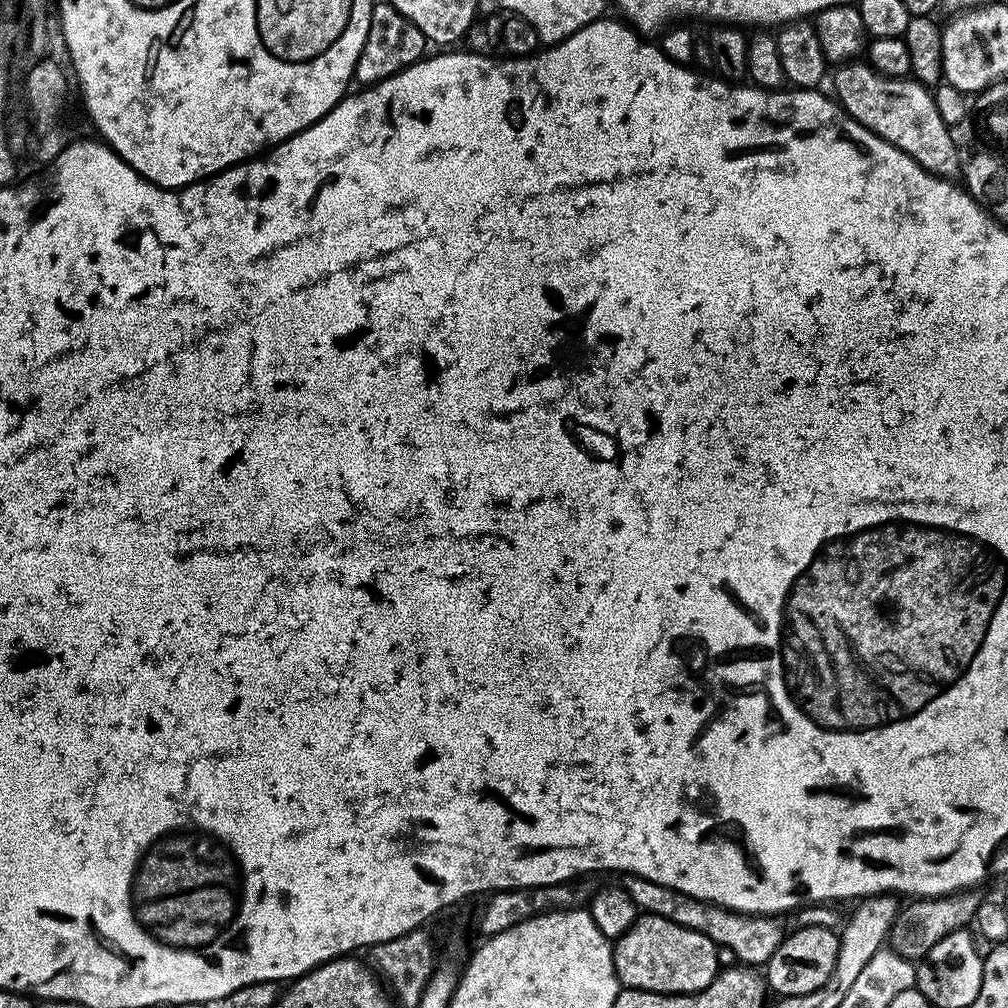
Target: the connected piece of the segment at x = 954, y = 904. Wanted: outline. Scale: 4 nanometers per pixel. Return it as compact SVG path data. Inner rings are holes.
M976 890L952 892L948 896L916 898L901 907L890 933L890 948L907 961L919 962L946 934L967 929L973 923L982 896Z

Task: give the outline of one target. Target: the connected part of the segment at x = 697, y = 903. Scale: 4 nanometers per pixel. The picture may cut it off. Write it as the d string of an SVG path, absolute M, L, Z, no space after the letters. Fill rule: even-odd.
M629 875L627 880L626 887L630 898L641 913L661 916L670 922L678 922L678 926L686 926L686 930L698 930L698 934L706 934L706 938L710 938L717 946L726 946L733 950L737 961L743 965L767 965L786 935L786 927L784 928L777 915L760 916L732 912L728 908L699 900L690 894L682 894L682 890L674 890L658 882L650 882L650 878Z

